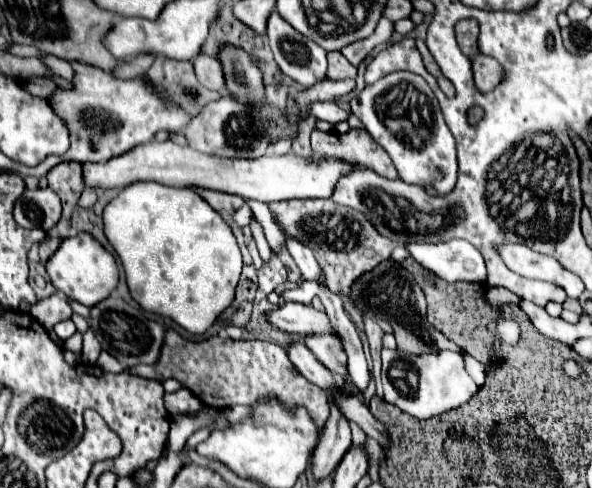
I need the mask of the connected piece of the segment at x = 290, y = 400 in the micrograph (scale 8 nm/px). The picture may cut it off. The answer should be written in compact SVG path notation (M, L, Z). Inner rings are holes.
M168 329L158 361L154 365L134 365L128 369L128 373L154 381L176 379L214 411L228 409L230 405L254 405L262 399L276 397L292 411L298 409L298 405L306 407L318 429L322 429L328 419L328 401L324 389L306 381L298 369L294 369L284 347L268 341L234 341L230 337L222 339L218 335L204 341L188 341L174 329Z

